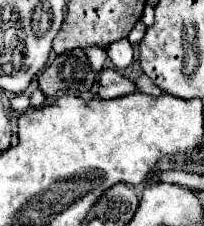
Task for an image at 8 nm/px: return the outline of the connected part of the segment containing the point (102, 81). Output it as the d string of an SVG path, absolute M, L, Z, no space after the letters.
M107 68L99 74L99 98L119 98L125 94L133 94L135 90L135 84L113 68Z

